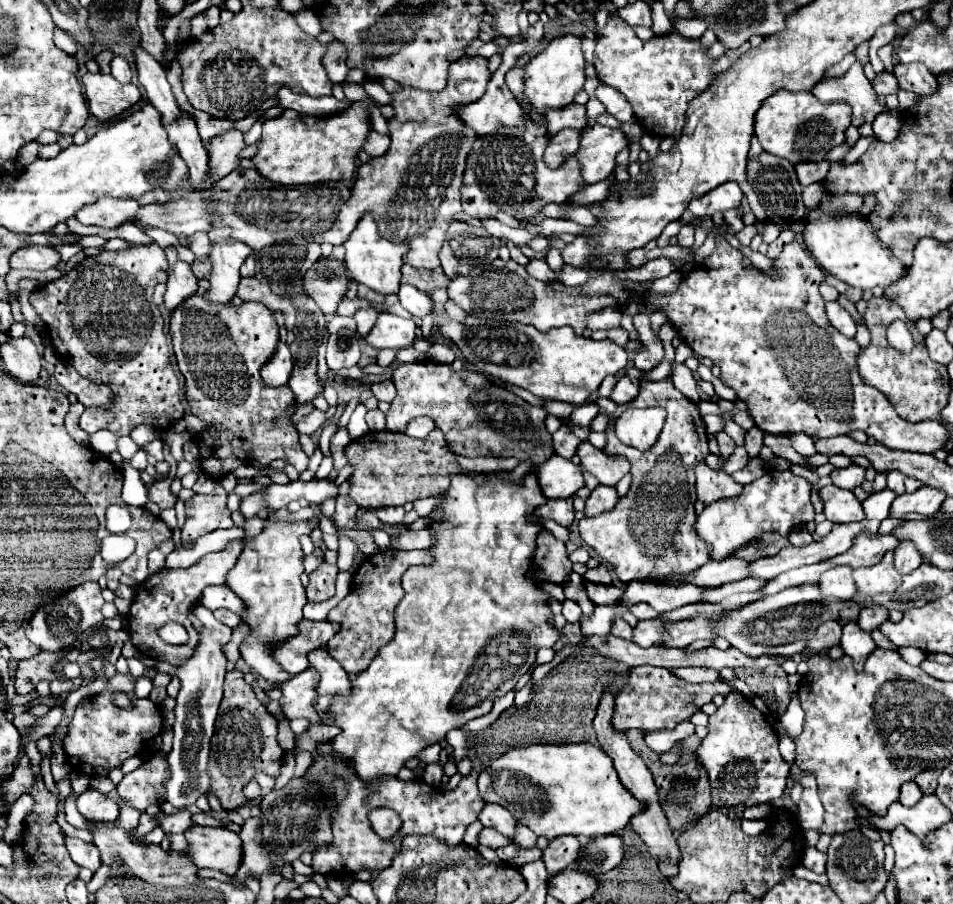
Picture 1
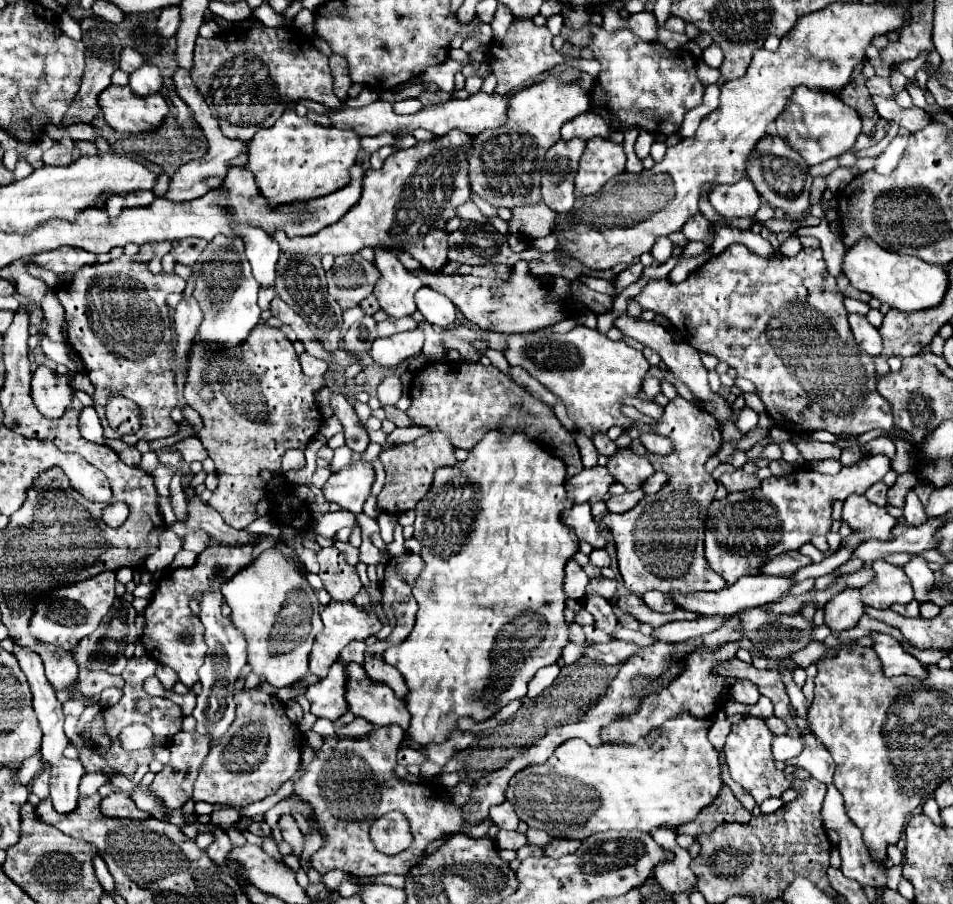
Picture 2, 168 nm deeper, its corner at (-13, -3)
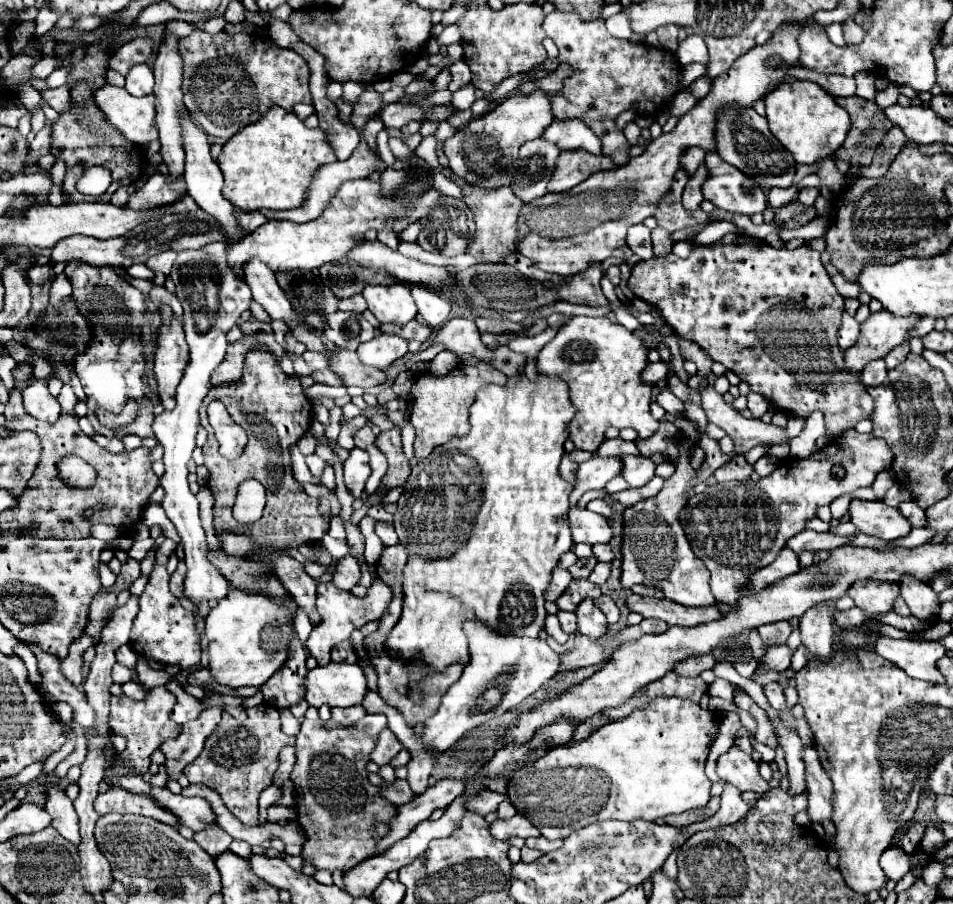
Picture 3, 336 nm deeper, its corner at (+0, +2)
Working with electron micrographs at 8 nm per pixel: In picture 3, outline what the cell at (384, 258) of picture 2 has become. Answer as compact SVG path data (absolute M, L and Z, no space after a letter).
M402 284L366 286L362 296L368 302L368 310L372 310L380 324L394 322L398 326L404 326L418 314L410 290Z

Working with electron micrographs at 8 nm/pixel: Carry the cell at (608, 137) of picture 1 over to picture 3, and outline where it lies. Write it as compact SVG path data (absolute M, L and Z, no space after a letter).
M564 150L558 158L552 180L548 182L550 192L566 192L582 184L590 174L598 170L614 170L616 164L604 154L588 154L586 150Z

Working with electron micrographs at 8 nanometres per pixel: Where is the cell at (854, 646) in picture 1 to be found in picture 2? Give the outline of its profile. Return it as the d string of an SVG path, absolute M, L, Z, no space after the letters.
M871 633L875 645L873 649L877 651L881 663L883 663L883 671L889 677L895 675L911 675L917 679L925 679L927 677L927 665L923 665L919 659L915 659L911 653L907 653L903 649L903 645L893 639L891 635L883 635L883 633Z

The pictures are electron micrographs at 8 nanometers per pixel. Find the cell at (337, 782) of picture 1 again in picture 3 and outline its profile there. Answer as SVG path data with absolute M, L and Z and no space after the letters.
M366 714L360 722L354 726L342 728L328 722L318 720L304 720L300 734L296 736L296 766L290 774L290 780L294 782L294 788L298 792L296 798L296 820L300 828L304 830L304 844L302 844L302 860L306 864L312 864L316 868L326 870L350 870L352 866L360 864L364 858L370 858L376 854L376 844L384 834L390 830L390 820L398 814L398 806L386 800L376 786L368 782L368 770L366 764L370 762L370 754L376 746L376 740L380 732L386 728L386 718L382 714Z

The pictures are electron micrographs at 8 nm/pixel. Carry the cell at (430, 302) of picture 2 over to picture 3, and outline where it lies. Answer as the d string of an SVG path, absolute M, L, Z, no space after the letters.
M414 286L410 290L416 306L418 306L418 312L422 314L422 318L426 320L428 326L432 328L440 328L448 322L448 316L450 316L450 302L446 302L446 298L426 290L426 288L418 288Z

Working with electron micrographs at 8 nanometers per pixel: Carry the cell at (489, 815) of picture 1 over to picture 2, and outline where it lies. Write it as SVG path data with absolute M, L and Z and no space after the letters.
M509 801L491 807L489 809L489 819L499 829L509 829L509 831L515 831L517 829L517 823L519 823L519 817L517 817L517 813L515 813L515 809L513 809L513 805Z

